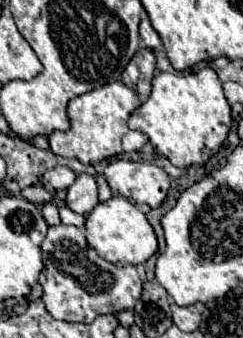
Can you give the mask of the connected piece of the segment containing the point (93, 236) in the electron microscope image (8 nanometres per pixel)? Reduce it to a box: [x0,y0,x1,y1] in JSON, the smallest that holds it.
[86,196,158,266]

